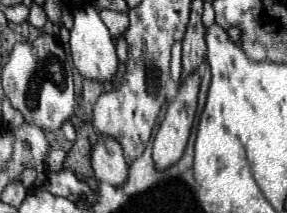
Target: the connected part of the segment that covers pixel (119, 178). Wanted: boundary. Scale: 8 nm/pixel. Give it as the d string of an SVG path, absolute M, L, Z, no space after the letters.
M103 137L91 151L91 163L97 181L109 183L113 187L121 187L127 181L127 161L123 157L123 149L115 139Z

